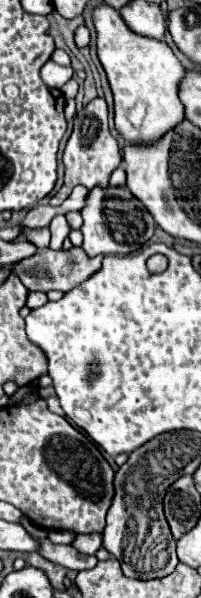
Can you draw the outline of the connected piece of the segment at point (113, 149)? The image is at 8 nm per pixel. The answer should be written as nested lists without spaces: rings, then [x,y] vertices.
[[[96,97],[92,99],[74,119],[74,131],[66,143],[64,149],[64,167],[66,167],[66,175],[64,175],[64,187],[50,199],[50,205],[60,205],[76,185],[84,185],[88,189],[102,185],[108,185],[110,173],[120,165],[122,157],[120,157],[120,147],[116,143],[116,139],[110,135],[108,129],[108,107],[104,97]]]

